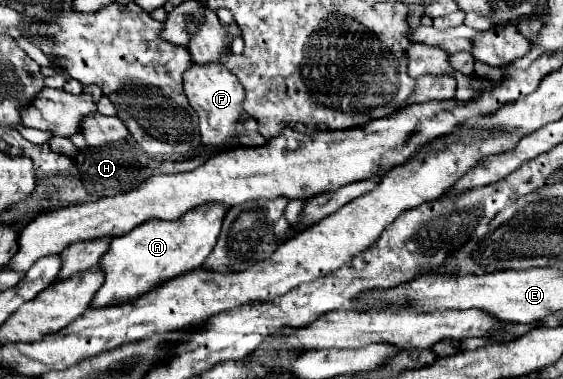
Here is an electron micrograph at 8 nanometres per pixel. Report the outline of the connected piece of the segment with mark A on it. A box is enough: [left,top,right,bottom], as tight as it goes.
[90,203,228,309]

